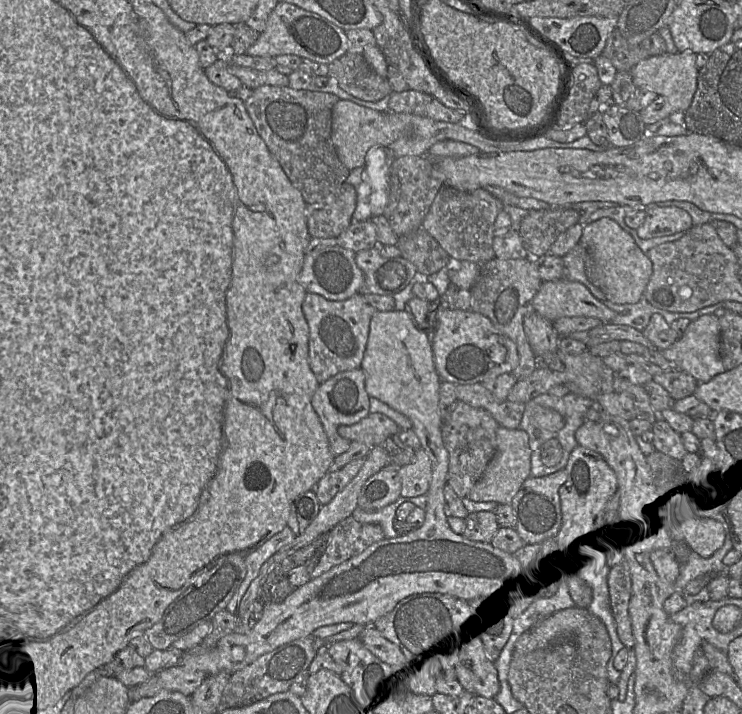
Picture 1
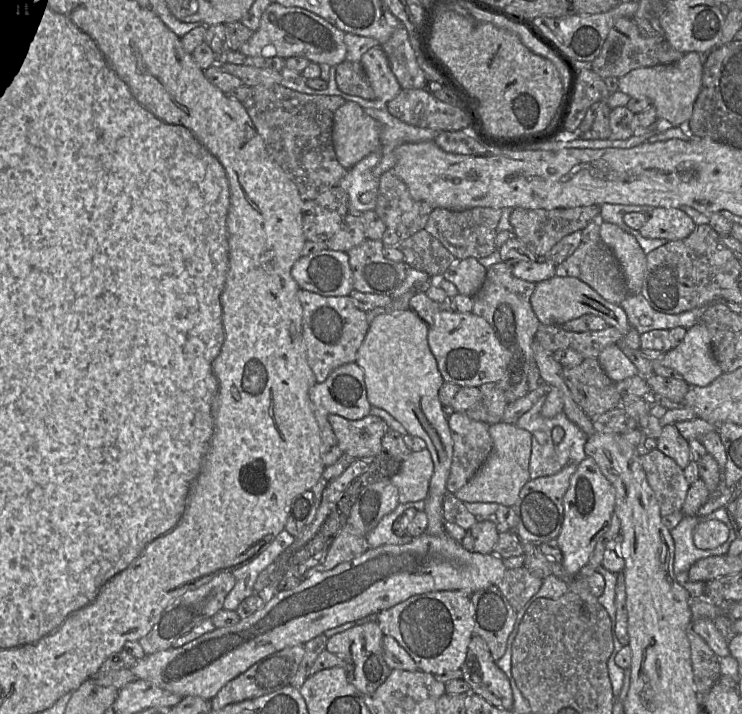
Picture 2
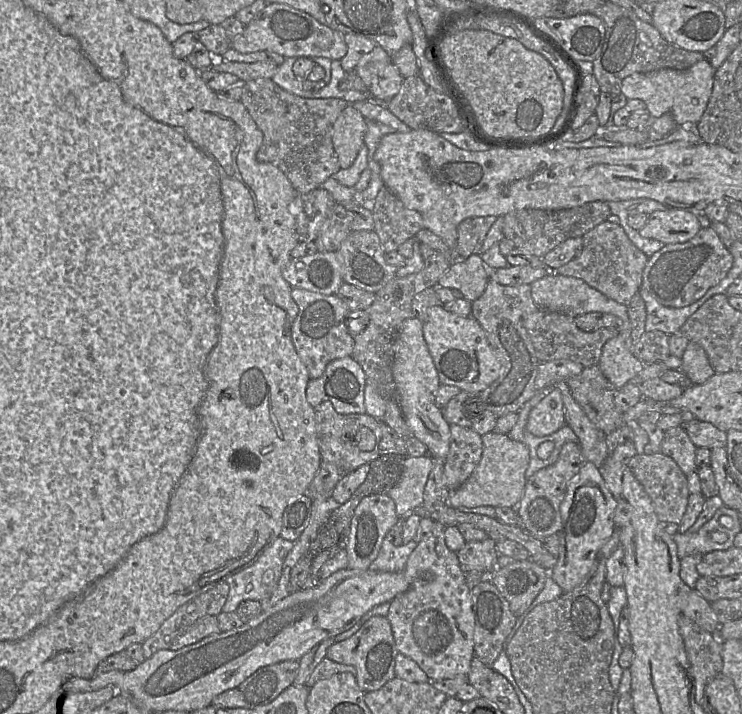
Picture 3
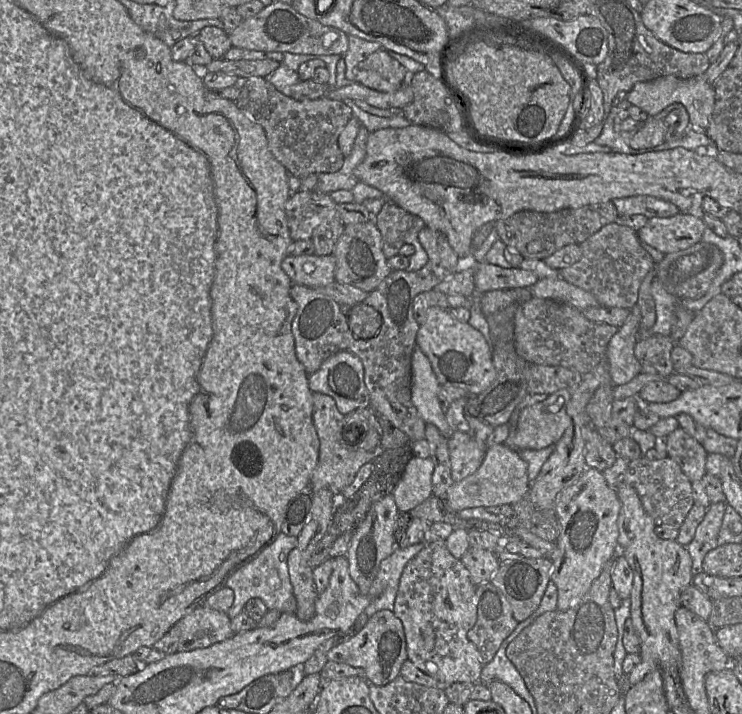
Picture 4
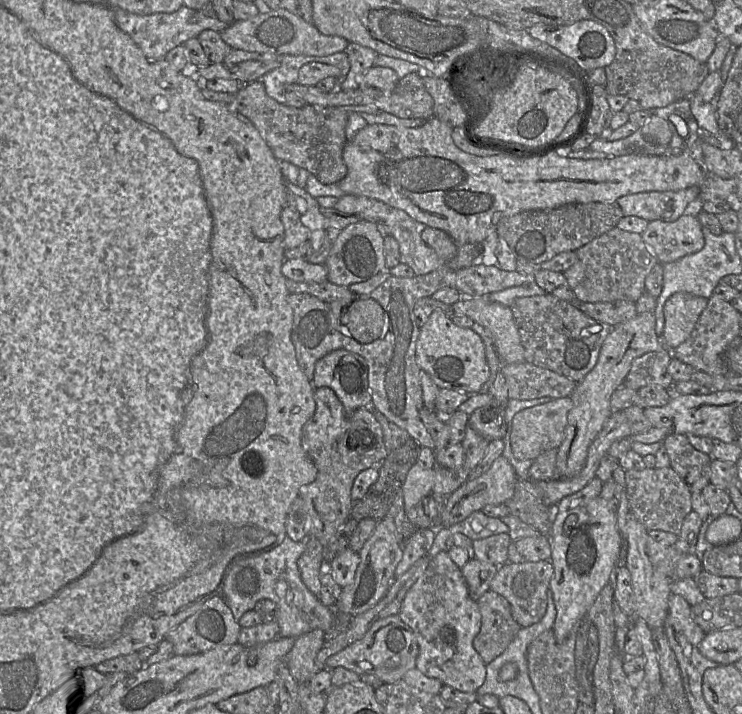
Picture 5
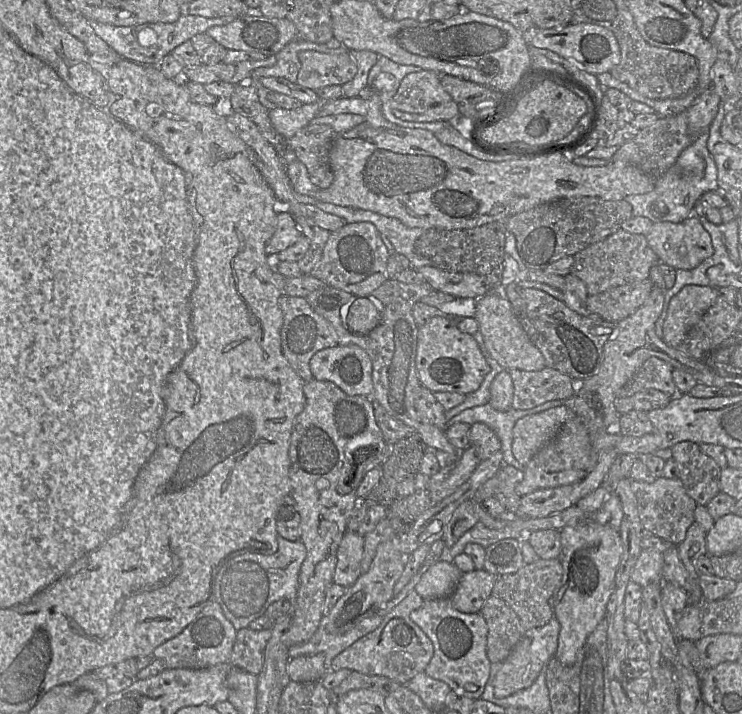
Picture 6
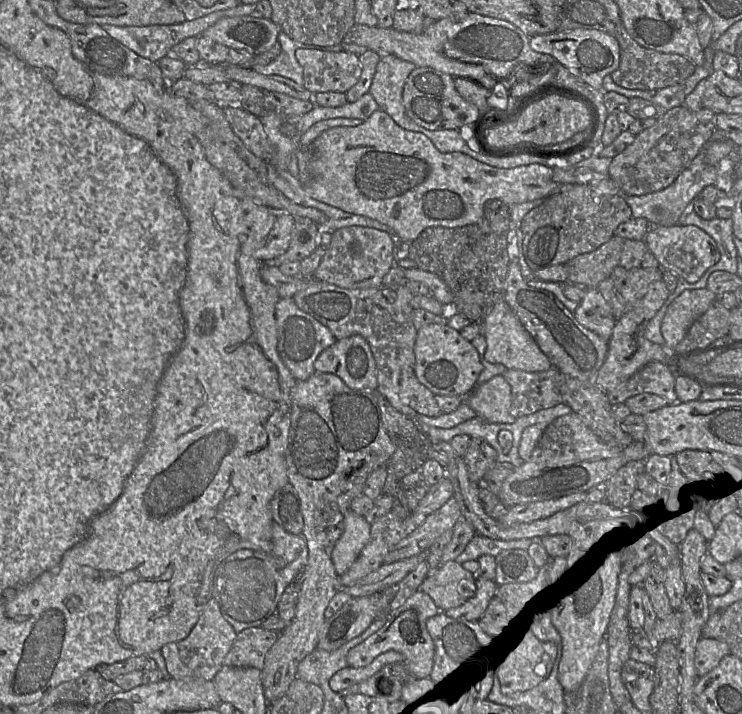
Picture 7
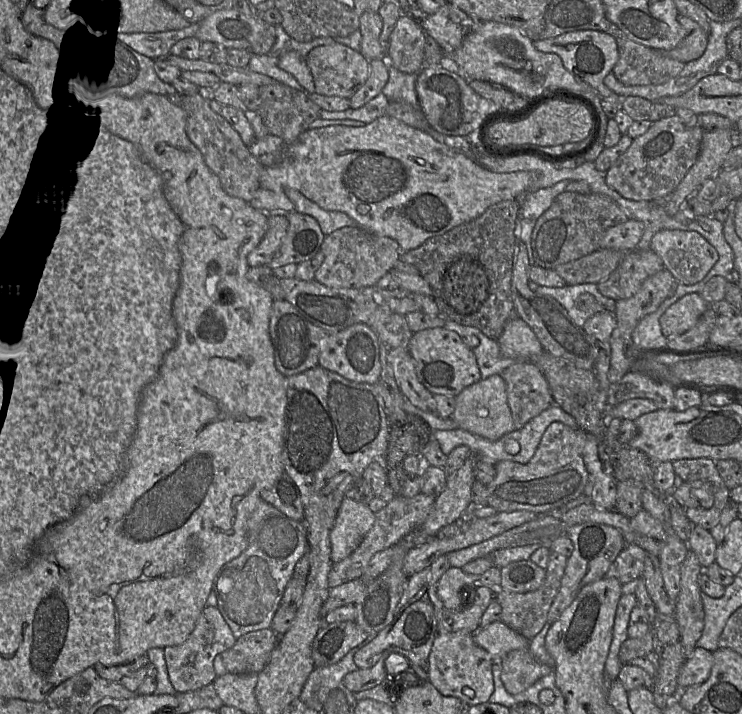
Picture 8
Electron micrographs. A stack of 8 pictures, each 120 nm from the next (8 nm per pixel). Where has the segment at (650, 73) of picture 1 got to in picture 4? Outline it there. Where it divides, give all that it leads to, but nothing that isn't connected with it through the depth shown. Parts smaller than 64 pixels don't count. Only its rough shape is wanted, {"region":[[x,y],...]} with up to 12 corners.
{"region":[[705,73],[668,75],[636,83],[632,105],[656,116],[671,104],[688,112],[691,128],[705,131],[715,90]]}

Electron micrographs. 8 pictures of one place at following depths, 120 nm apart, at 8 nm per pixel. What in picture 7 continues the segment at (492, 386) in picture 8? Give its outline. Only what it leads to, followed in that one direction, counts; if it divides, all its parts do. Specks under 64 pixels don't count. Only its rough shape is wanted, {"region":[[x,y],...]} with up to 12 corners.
{"region":[[503,375],[464,400],[487,422],[510,424],[512,388]]}

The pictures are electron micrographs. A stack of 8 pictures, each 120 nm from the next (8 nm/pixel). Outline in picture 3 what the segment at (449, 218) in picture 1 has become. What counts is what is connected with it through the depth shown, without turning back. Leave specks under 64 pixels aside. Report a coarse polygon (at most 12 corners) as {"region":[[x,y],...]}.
{"region":[[496,216],[466,218],[457,227],[456,255],[479,254]]}

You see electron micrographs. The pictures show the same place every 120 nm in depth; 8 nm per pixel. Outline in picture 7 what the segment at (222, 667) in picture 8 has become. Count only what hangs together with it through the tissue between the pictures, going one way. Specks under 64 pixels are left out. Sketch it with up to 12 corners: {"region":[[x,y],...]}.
{"region":[[261,627],[239,632],[223,665],[262,671],[279,633]]}

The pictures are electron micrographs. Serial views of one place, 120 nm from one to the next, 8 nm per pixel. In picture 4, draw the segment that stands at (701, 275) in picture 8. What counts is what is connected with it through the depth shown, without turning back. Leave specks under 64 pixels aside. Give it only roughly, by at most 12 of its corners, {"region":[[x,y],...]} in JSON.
{"region":[[679,211],[652,217],[640,241],[664,255],[702,240],[706,224]]}

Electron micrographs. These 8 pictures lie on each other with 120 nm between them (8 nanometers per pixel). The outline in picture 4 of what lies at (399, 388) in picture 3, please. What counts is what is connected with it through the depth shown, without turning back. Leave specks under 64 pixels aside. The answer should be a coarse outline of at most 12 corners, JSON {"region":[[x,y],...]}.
{"region":[[416,345],[411,357],[411,395],[425,423],[448,439],[438,399],[439,382]]}

